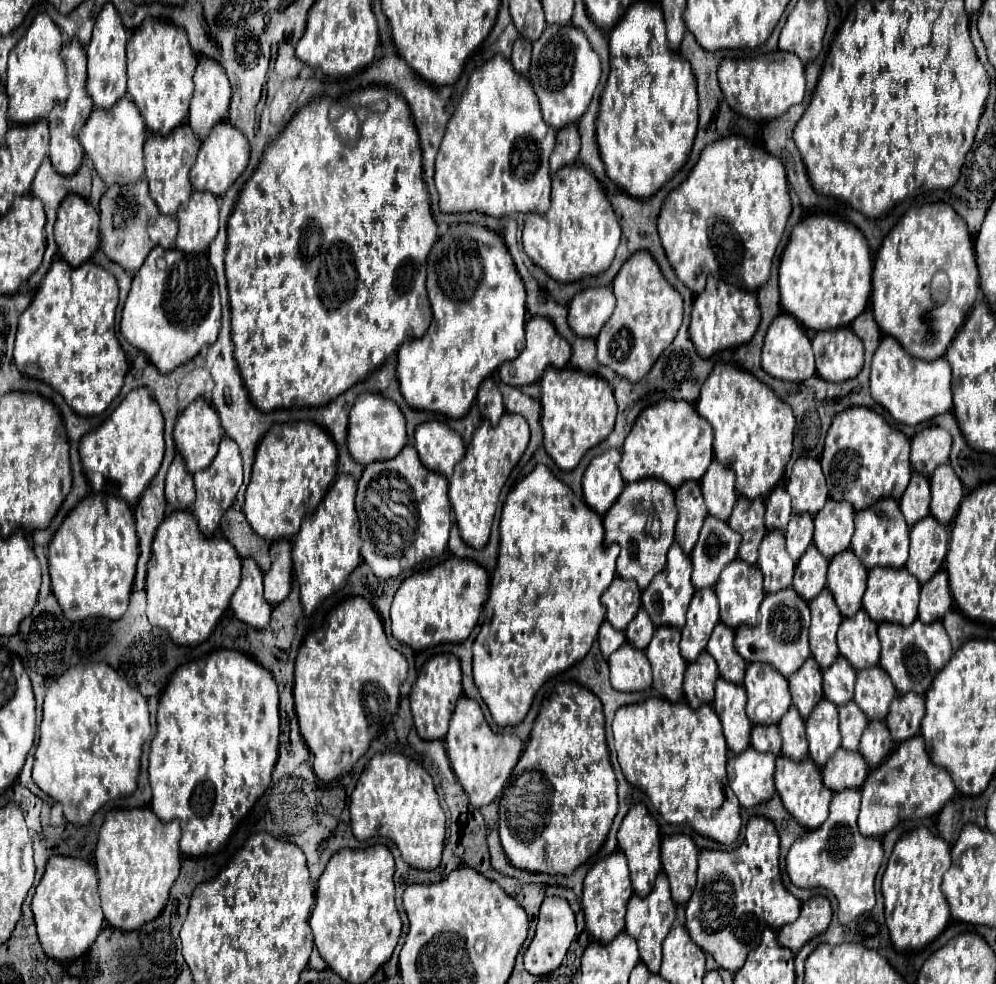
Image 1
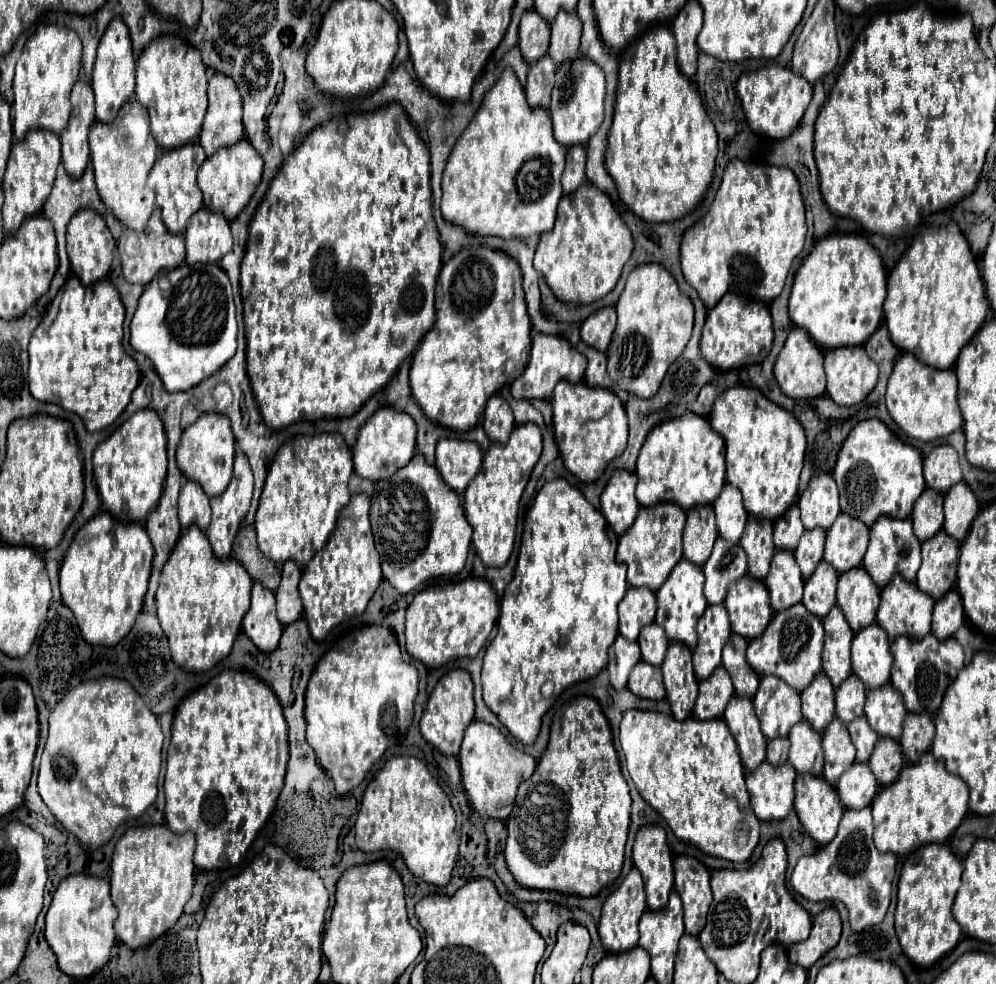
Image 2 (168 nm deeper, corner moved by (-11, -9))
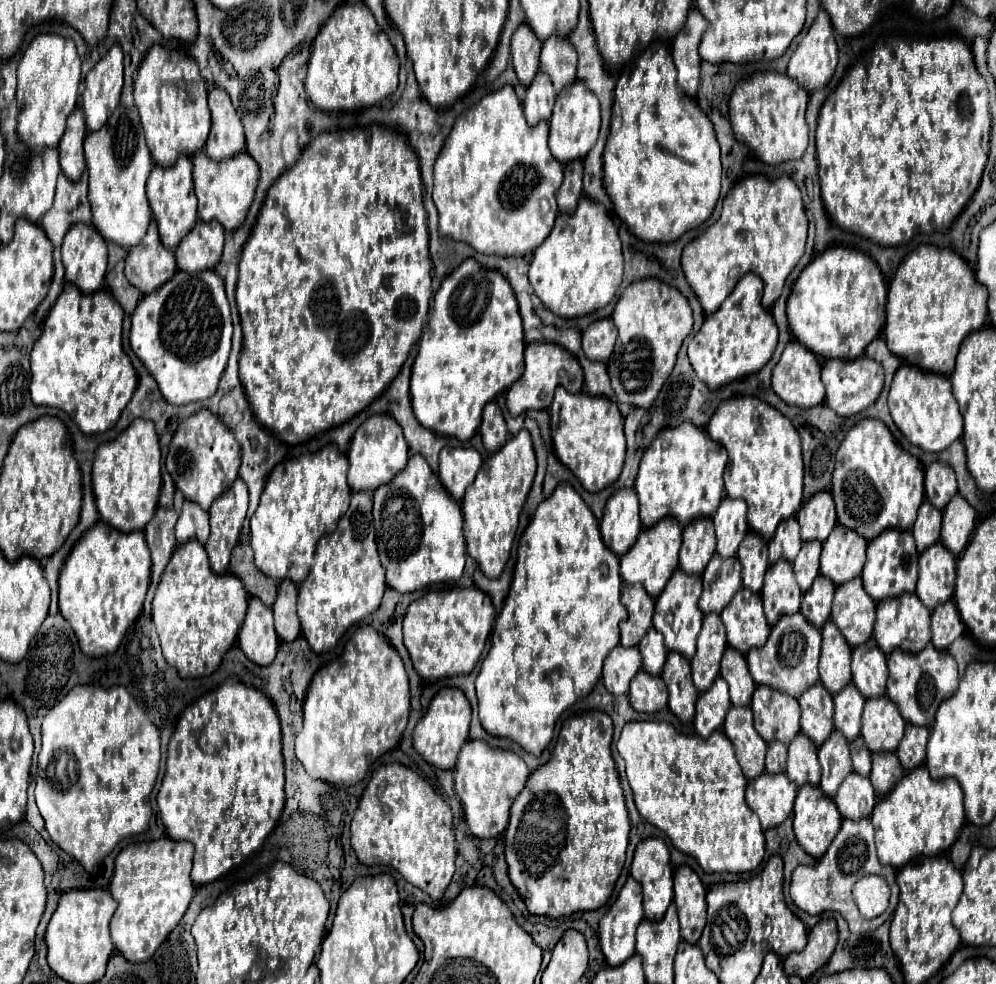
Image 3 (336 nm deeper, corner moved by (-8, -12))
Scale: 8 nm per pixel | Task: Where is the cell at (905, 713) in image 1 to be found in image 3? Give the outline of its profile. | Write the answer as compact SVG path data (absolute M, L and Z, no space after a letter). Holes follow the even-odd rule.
M915 724L905 726L905 736L897 748L897 758L907 772L925 762L927 740L929 740L929 730L925 726L915 726Z

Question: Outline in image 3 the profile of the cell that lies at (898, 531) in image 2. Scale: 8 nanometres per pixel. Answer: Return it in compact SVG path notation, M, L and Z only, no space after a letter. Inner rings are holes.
M889 528L889 530L881 532L867 546L867 562L865 562L865 568L861 574L863 588L875 602L879 602L887 596L901 596L905 592L915 592L917 558L919 558L919 552L915 548L915 542L913 542L913 536L909 530Z

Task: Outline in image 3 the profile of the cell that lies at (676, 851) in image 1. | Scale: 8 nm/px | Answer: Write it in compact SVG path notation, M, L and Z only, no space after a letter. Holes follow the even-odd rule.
M679 866L673 876L675 882L675 906L681 922L681 938L697 944L707 918L705 894L707 888L689 866Z

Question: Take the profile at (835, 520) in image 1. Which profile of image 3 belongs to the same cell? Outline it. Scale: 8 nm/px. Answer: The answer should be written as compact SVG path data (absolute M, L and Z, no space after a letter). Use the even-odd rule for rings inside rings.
M841 524L835 526L835 532L823 542L821 552L821 576L827 576L835 586L861 574L865 564L867 540Z

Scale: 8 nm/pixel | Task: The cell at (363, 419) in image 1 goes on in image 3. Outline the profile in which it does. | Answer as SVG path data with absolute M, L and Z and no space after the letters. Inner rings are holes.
M377 414L377 416L371 416L369 420L365 420L357 428L347 456L349 456L351 490L373 492L379 486L389 484L399 472L405 470L407 460L409 460L409 448L407 448L407 442L403 438L403 430L399 428L399 424L395 424L395 420L391 420L391 416L387 416L387 414Z

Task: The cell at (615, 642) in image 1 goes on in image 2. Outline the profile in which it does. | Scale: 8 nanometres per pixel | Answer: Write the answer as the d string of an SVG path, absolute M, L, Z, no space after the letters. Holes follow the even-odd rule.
M616 637L614 645L608 653L608 671L610 671L610 683L616 689L626 687L630 669L640 661L640 647L636 641L626 641L624 637Z

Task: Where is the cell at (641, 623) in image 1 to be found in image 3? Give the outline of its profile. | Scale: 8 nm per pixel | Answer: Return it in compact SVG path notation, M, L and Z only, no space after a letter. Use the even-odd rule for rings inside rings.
M651 628L643 636L643 640L639 642L639 650L643 654L643 670L653 674L653 676L659 676L661 670L663 670L665 658L667 658L667 648L663 644L663 634L657 632L655 628Z

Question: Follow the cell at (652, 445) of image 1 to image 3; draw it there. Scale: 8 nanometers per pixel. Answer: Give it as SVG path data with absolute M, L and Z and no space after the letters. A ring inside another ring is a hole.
M681 424L659 432L659 436L655 436L651 446L643 454L635 482L643 528L651 528L667 516L675 518L681 526L687 526L691 524L691 520L697 518L711 518L725 496L725 466L725 448L711 440L703 428L697 428L693 424Z

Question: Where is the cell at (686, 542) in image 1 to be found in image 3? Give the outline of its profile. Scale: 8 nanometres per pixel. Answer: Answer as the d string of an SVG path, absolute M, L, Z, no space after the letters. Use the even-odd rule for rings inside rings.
M699 518L685 526L683 546L679 550L679 568L687 574L703 574L703 568L715 554L715 532L711 518Z

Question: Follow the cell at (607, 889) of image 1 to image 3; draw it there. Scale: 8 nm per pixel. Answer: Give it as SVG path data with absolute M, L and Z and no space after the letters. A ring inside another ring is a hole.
M629 878L599 922L599 944L611 968L635 954L635 930L643 920L641 884Z

